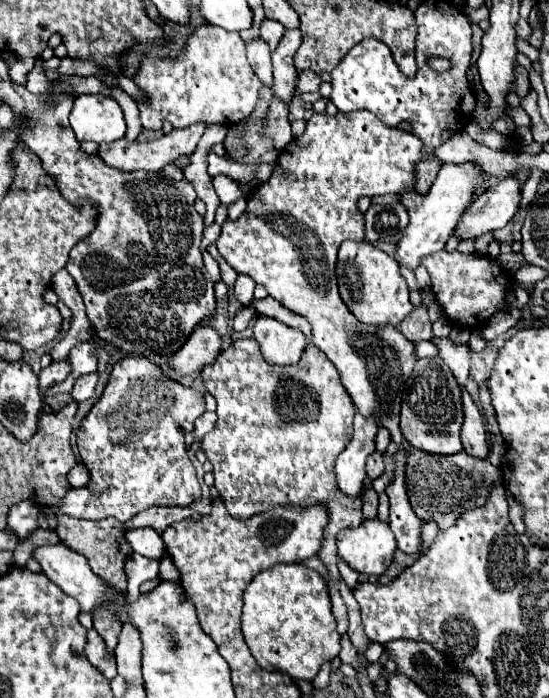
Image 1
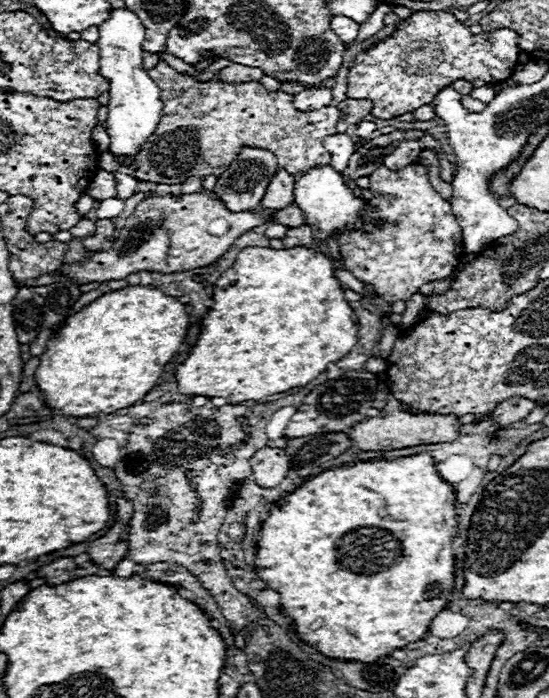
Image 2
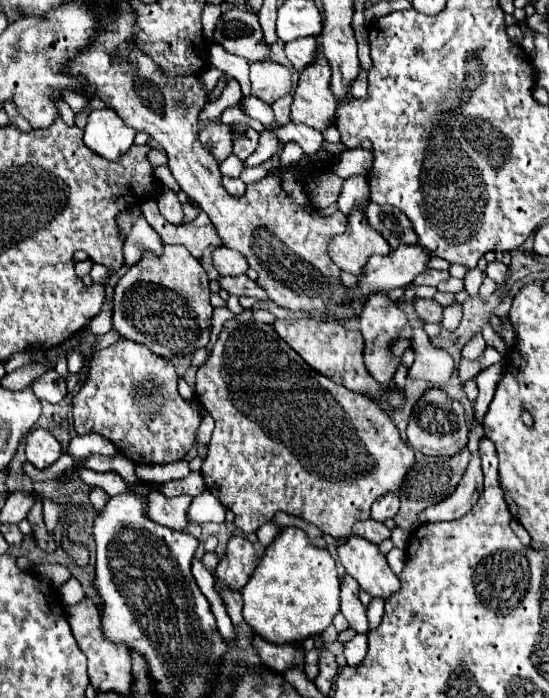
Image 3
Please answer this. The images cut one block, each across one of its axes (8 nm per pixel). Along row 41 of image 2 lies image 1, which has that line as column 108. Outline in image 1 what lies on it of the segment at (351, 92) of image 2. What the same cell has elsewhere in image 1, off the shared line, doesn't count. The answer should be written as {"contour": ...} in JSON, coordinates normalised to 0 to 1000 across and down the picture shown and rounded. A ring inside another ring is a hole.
{"contour":[[[222,513],[208,521],[186,570],[146,607],[142,645],[164,673],[164,691],[120,708],[113,734],[160,745],[208,739],[219,748],[233,748],[273,725],[342,725],[357,719],[364,693],[339,650],[335,622],[353,616],[353,602],[372,587],[364,562],[302,542],[270,513]]]}

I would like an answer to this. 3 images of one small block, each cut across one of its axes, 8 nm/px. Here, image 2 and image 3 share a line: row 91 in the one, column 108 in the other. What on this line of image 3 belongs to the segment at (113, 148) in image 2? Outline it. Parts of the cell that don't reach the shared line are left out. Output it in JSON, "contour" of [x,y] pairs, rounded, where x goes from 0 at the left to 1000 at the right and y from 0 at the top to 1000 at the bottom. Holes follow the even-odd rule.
{"contour":[[[200,155],[168,158],[153,183],[153,206],[193,229],[211,229],[244,206],[248,186],[233,183],[226,172]]]}

